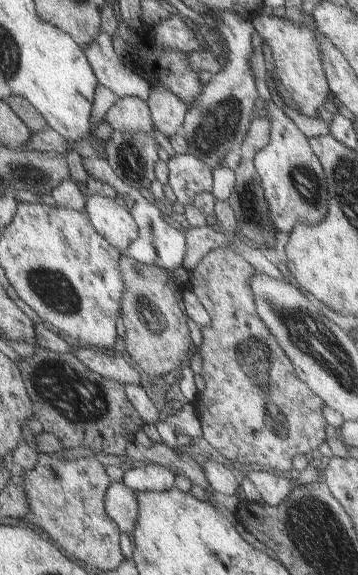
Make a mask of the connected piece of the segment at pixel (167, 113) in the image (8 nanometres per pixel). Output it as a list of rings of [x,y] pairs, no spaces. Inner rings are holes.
[[[154,85],[148,99],[155,127],[167,138],[182,133],[189,106],[177,95]]]

